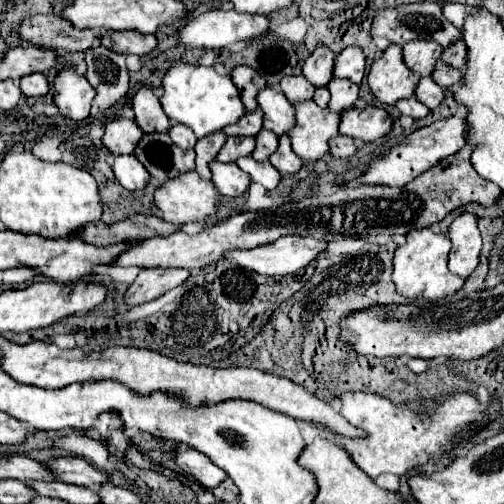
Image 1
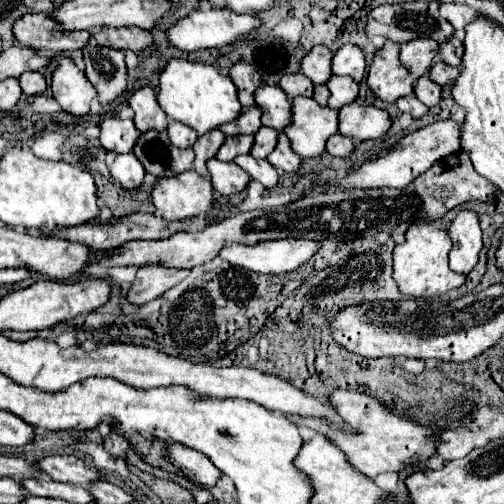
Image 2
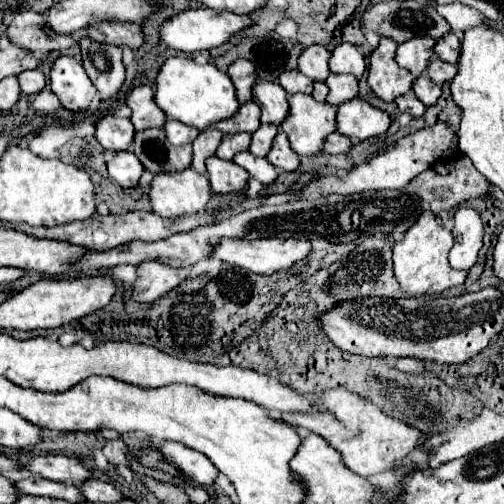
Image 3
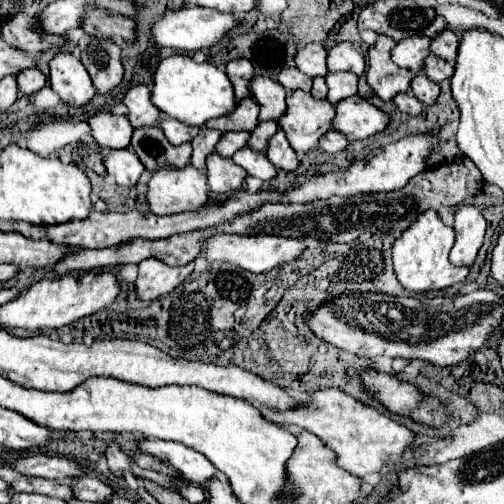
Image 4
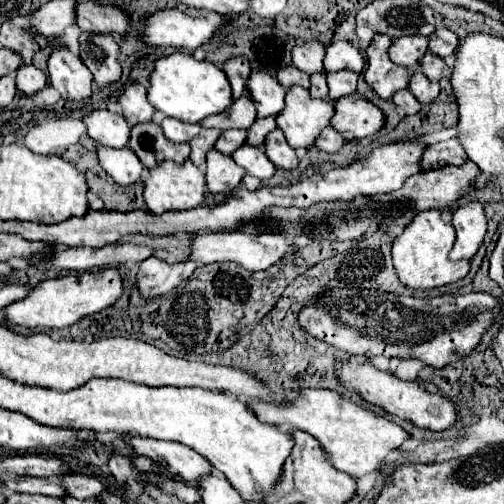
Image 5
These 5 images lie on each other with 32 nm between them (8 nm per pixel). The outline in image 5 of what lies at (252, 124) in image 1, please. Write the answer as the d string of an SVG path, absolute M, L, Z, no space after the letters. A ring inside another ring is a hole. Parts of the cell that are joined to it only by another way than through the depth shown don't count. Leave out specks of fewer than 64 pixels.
M242 96L240 100L234 100L232 108L228 112L222 112L220 116L212 116L200 124L202 128L218 128L218 130L248 130L256 120L256 106L250 100L250 96Z

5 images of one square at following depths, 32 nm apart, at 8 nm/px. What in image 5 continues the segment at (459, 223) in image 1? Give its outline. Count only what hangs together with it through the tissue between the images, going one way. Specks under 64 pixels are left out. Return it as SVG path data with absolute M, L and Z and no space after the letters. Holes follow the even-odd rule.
M466 202L454 212L452 226L456 230L456 242L450 252L450 258L454 262L456 260L470 262L484 242L484 234L486 234L484 206L478 202Z

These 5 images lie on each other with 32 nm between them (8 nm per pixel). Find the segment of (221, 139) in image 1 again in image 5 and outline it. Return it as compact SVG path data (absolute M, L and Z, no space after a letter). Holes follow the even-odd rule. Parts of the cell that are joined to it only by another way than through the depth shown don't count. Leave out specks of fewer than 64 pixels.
M200 130L200 134L196 138L190 140L190 146L192 146L192 154L190 154L190 160L198 166L198 168L204 168L204 162L206 162L206 152L210 152L218 140L220 132L218 130Z

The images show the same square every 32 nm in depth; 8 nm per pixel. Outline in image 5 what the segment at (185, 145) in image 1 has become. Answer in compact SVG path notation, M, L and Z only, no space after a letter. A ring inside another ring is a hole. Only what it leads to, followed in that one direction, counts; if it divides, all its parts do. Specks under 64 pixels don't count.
M164 118L162 120L162 130L164 130L164 136L176 144L180 142L190 142L198 132L200 132L200 126L198 124L184 124L176 118Z

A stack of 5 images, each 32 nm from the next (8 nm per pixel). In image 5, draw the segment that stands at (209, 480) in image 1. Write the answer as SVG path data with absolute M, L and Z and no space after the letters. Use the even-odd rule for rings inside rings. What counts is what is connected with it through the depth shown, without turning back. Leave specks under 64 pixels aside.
M132 436L128 442L134 446L136 454L152 458L172 474L180 476L184 482L198 482L200 478L212 474L212 464L184 444L152 440L142 436Z

